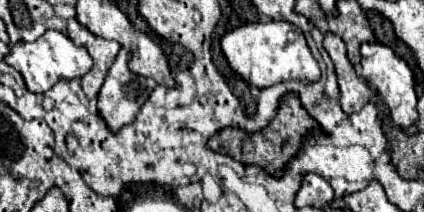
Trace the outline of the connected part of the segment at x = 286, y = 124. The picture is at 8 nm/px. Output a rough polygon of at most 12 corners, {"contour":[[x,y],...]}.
{"contour":[[297,93],[261,133],[227,127],[217,153],[279,175],[309,131],[323,135]]}

